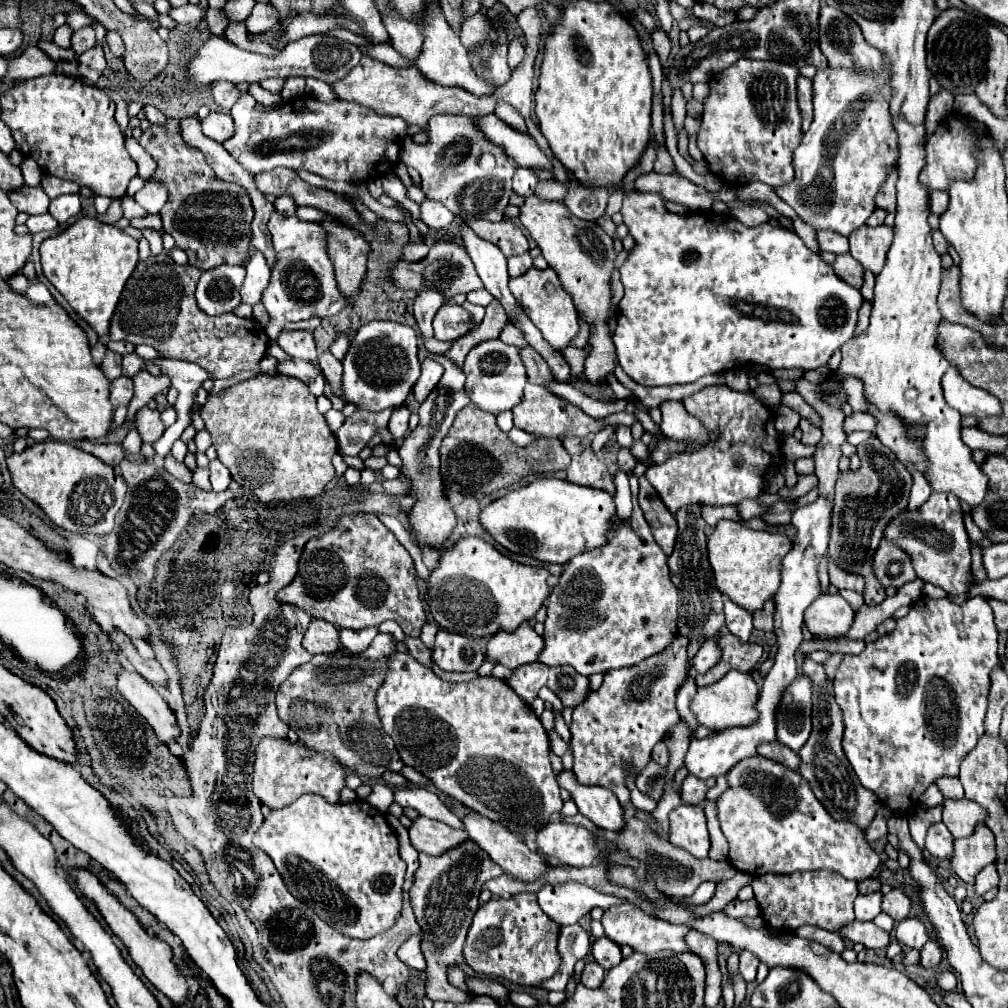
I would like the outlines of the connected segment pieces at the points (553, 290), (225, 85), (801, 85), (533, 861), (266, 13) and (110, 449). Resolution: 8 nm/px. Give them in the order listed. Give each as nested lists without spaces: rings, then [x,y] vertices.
[[[532,266],[522,276],[510,278],[510,292],[522,304],[524,312],[534,322],[534,326],[542,332],[544,340],[558,352],[564,346],[568,346],[570,340],[578,334],[578,314],[572,304],[572,296],[568,296],[568,292],[564,292],[564,288],[562,288],[556,272],[552,272],[552,268],[538,270]]]
[[[214,82],[212,84],[212,96],[220,108],[230,110],[236,104],[236,100],[240,98],[240,90],[232,82]]]
[[[802,78],[798,80],[798,104],[800,104],[800,110],[802,110],[802,130],[806,132],[812,124],[812,118],[814,118],[814,110],[812,110],[812,80],[808,78]]]
[[[470,810],[470,812],[464,816],[462,824],[464,824],[464,830],[472,836],[472,840],[474,840],[480,848],[484,848],[484,850],[490,854],[490,858],[492,858],[498,866],[504,868],[506,874],[514,876],[516,880],[534,882],[534,880],[538,880],[540,874],[546,870],[544,858],[542,858],[538,852],[532,852],[520,838],[516,838],[512,832],[508,832],[500,822],[494,822],[494,820],[490,820],[490,818],[486,818],[486,816],[482,816],[482,814]]]
[[[258,2],[252,8],[252,14],[246,18],[246,30],[250,34],[260,34],[266,30],[276,30],[280,28],[280,22],[276,20],[276,10],[270,4]]]
[[[78,440],[78,442],[74,442],[74,446],[82,448],[88,454],[94,454],[96,458],[100,458],[100,460],[104,460],[108,464],[114,462],[114,456],[122,454],[122,448],[118,444],[92,444],[88,440]]]

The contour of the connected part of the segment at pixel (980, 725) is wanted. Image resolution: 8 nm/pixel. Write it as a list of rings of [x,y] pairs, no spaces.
[[[922,596],[916,604],[910,606],[908,616],[904,616],[902,620],[896,622],[896,628],[890,634],[878,638],[876,642],[866,644],[864,652],[860,652],[856,656],[844,656],[844,660],[840,662],[840,666],[836,670],[836,678],[834,678],[834,696],[836,696],[836,702],[838,702],[838,706],[842,710],[842,718],[844,718],[842,746],[844,746],[846,758],[852,764],[862,786],[872,790],[878,796],[878,800],[884,806],[888,806],[894,814],[908,814],[914,808],[918,808],[920,796],[926,792],[926,788],[932,782],[936,782],[936,778],[958,776],[960,762],[976,746],[978,738],[986,732],[984,716],[986,716],[988,690],[990,690],[990,672],[996,666],[998,666],[998,628],[994,624],[992,608],[988,606],[988,602],[984,598],[972,598],[972,600],[966,600],[962,606],[958,606],[948,600],[930,600],[930,598]]]

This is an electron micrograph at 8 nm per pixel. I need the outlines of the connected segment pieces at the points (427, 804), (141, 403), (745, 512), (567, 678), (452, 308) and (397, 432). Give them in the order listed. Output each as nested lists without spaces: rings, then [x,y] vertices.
[[[406,786],[406,788],[396,788],[394,790],[394,796],[396,796],[396,802],[400,806],[410,806],[410,808],[416,808],[422,816],[426,818],[432,818],[432,820],[438,820],[438,822],[444,822],[452,828],[462,828],[460,824],[460,818],[456,818],[440,800],[434,792],[426,790],[426,788],[420,788],[420,786]]]
[[[138,372],[134,378],[134,398],[128,404],[128,420],[134,418],[136,410],[144,408],[148,404],[148,400],[152,400],[156,394],[160,394],[164,389],[172,387],[172,380],[166,374],[160,376],[152,376],[150,372]]]
[[[746,499],[737,506],[740,516],[745,520],[760,517],[762,510],[770,510],[770,506],[762,506],[762,504],[758,502],[758,499]]]
[[[540,662],[524,664],[514,670],[508,684],[528,704],[534,702],[542,686],[548,686],[566,708],[576,708],[588,696],[588,678],[580,676],[570,666],[544,666]]]
[[[446,304],[440,308],[434,320],[434,338],[442,342],[454,342],[456,338],[472,330],[472,316],[458,304]]]
[[[392,410],[388,430],[390,430],[394,442],[402,440],[408,434],[408,420],[410,420],[410,410]]]

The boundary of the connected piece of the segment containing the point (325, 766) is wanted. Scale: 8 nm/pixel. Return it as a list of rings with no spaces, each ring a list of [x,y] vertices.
[[[274,736],[260,738],[254,750],[254,774],[252,792],[258,794],[268,808],[284,808],[302,794],[320,794],[328,802],[338,802],[340,792],[346,786],[346,770],[330,752],[314,752],[302,744],[280,740]]]

